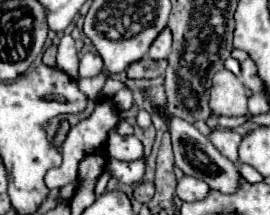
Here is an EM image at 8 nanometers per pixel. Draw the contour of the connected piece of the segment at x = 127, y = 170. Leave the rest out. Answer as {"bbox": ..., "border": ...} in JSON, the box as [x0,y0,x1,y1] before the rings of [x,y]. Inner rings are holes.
{"bbox":[108,158,144,184],"border":[[[108,158],[108,172],[112,172],[122,184],[138,184],[144,176],[144,158],[136,160],[136,162],[120,162],[120,160],[112,160]]]}

